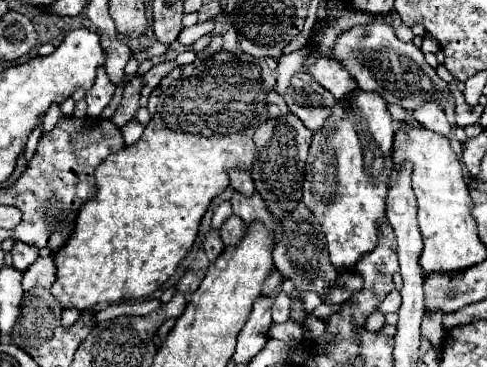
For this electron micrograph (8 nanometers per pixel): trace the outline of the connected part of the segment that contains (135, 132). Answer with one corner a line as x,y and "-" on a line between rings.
132,117
132,119
130,119
130,121
128,121
120,131
122,131
126,143
136,143
136,141
142,137
144,127
142,127
142,123
140,123
136,117

